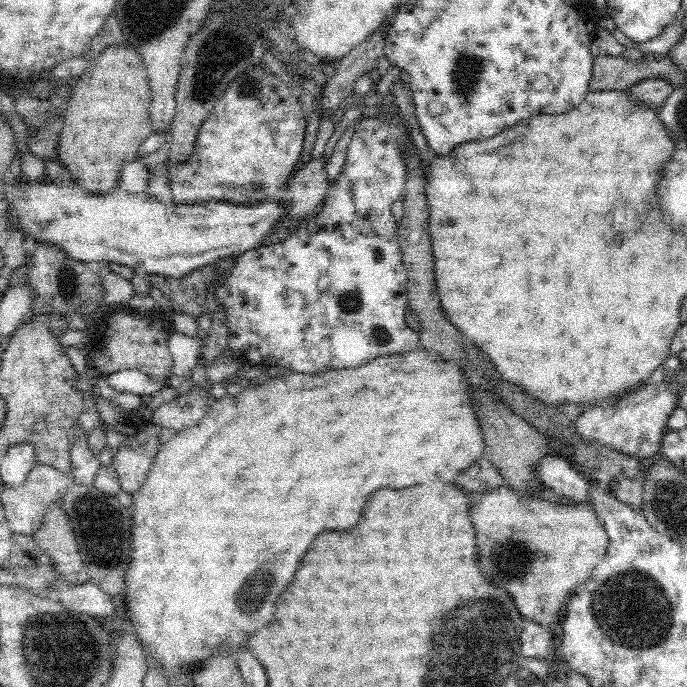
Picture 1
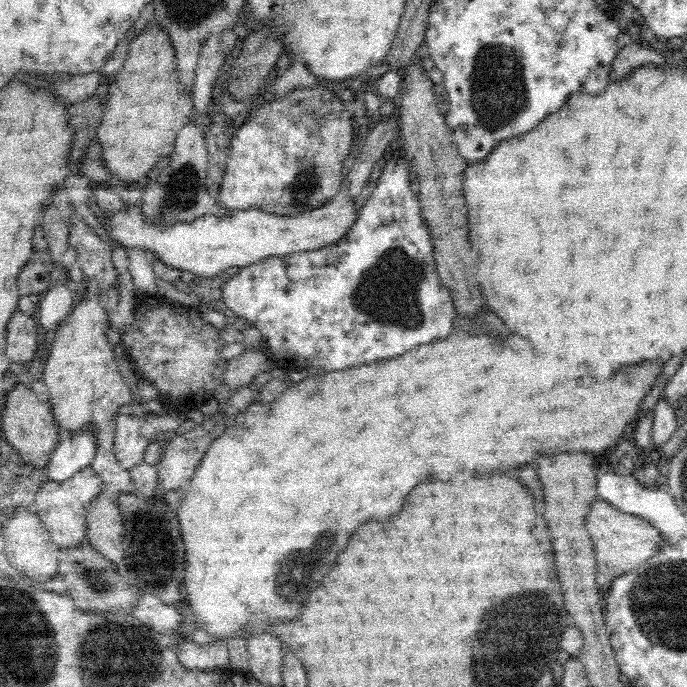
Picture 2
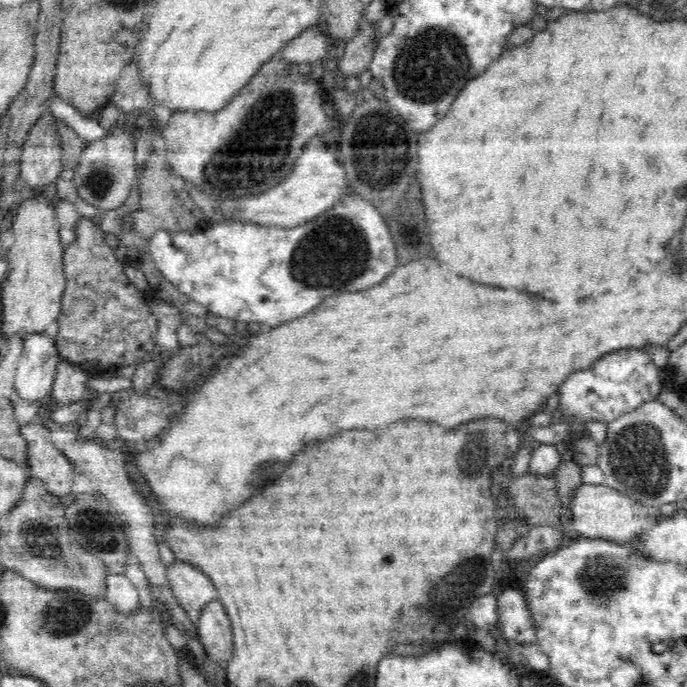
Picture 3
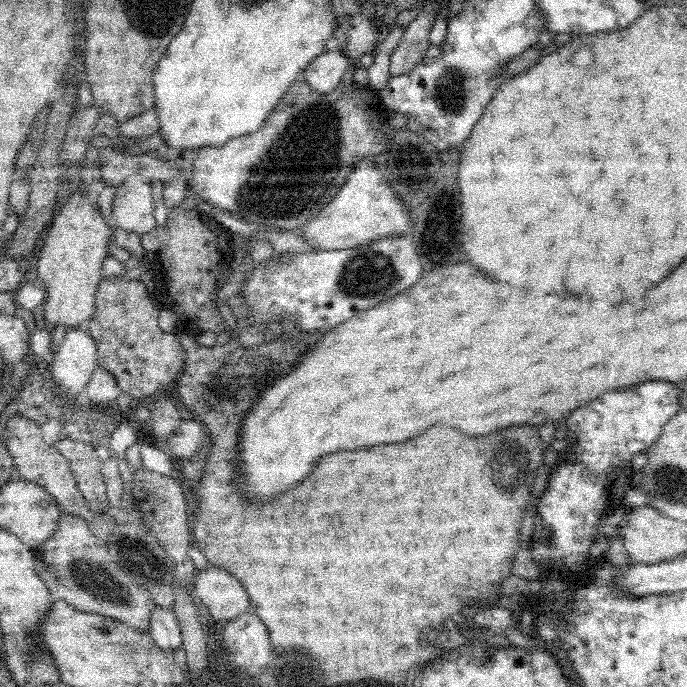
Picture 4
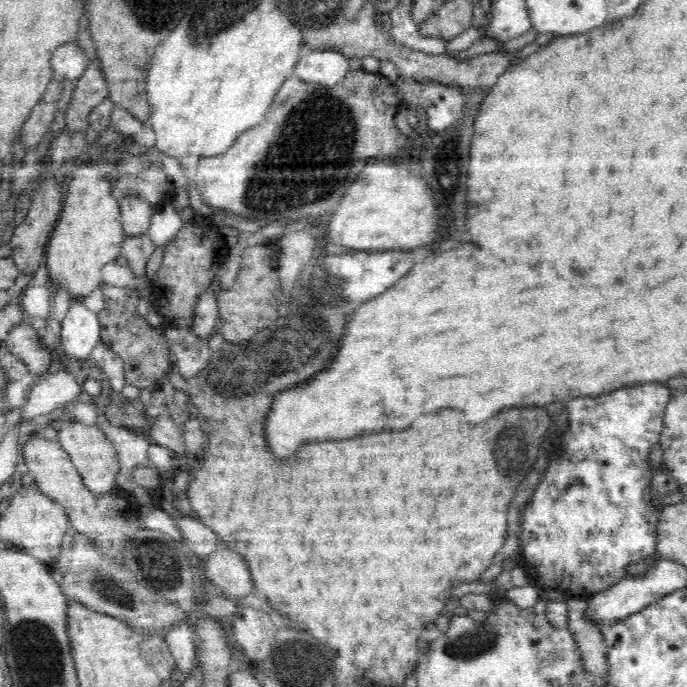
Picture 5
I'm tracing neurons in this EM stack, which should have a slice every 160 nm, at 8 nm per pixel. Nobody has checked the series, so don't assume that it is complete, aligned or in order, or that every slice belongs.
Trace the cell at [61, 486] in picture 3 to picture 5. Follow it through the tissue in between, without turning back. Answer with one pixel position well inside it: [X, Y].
[95, 458]

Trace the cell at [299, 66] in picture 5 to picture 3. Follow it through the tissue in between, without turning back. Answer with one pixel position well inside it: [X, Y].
[311, 46]

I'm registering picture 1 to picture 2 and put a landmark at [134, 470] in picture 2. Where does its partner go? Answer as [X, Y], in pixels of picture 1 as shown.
[94, 461]

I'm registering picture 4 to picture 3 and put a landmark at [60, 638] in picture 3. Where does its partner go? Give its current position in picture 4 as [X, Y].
[90, 661]

